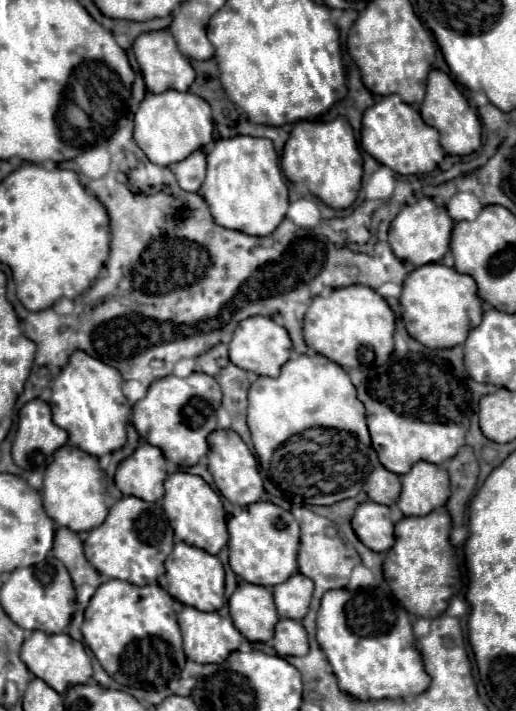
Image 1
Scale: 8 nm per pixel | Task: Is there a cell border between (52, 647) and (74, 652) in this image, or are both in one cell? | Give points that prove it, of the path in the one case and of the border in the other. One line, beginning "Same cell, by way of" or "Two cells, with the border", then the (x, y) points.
Same cell, by way of (51, 650), (68, 663)

